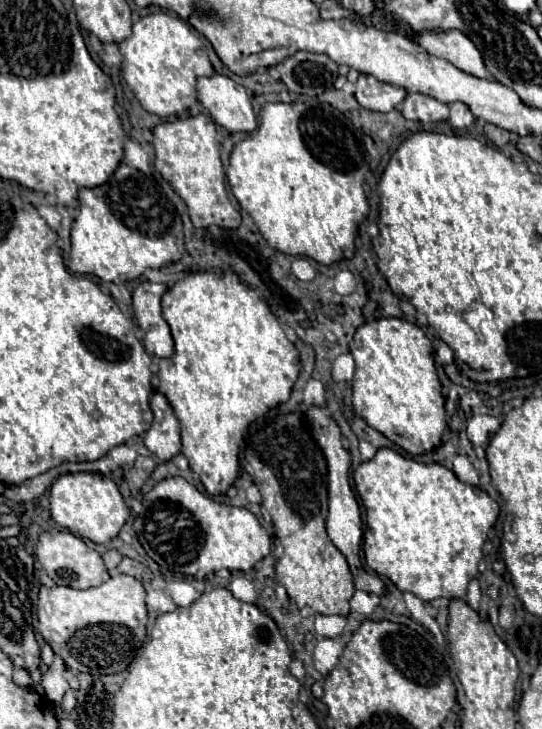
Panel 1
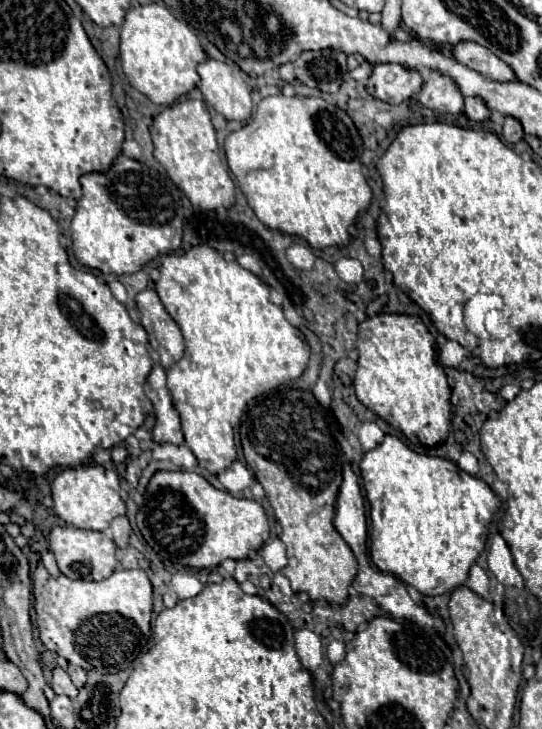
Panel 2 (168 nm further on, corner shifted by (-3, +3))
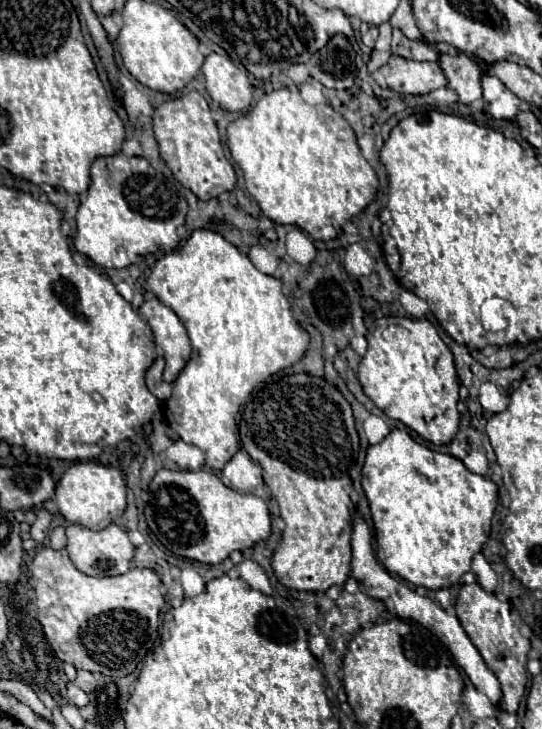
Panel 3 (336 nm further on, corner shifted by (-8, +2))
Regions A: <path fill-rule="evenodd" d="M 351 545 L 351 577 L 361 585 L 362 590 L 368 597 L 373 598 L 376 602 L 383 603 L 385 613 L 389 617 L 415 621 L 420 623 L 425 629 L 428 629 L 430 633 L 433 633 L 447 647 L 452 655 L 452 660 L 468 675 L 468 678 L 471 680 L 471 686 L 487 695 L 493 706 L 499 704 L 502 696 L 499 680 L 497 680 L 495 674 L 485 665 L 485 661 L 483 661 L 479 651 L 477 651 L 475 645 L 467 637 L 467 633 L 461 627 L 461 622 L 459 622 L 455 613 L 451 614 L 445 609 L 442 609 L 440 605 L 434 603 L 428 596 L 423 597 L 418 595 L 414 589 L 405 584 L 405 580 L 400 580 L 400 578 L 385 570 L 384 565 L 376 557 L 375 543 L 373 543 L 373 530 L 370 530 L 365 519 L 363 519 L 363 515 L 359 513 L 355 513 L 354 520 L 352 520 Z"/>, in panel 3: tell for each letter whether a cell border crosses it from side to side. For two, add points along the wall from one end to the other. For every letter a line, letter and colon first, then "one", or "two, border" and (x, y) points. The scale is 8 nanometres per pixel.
A: one

